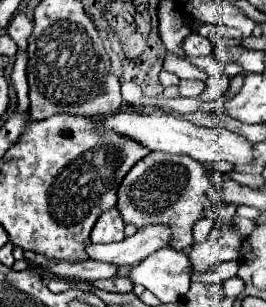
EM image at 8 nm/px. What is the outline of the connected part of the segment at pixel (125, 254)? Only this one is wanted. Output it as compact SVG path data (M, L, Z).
M151 225L141 231L137 231L133 237L125 237L119 243L107 243L107 245L93 245L89 243L85 247L85 253L89 259L105 261L117 267L123 265L137 265L147 255L155 253L161 247L167 247L171 239L171 229L165 225Z

